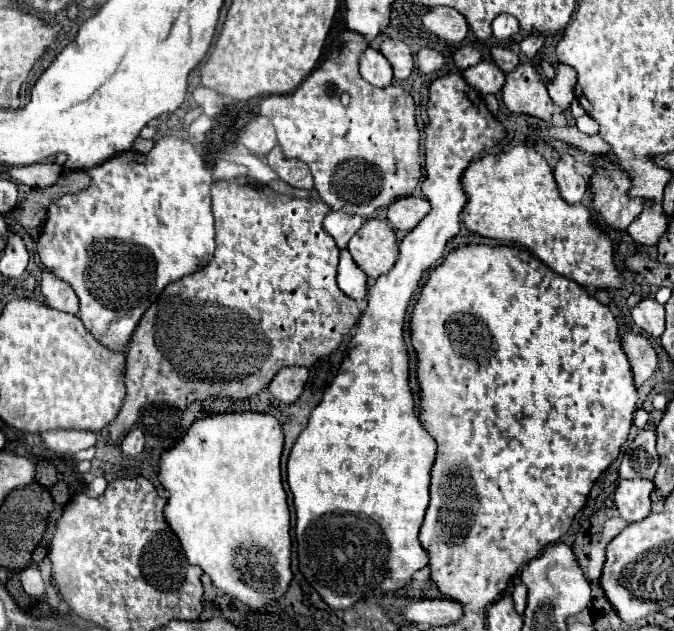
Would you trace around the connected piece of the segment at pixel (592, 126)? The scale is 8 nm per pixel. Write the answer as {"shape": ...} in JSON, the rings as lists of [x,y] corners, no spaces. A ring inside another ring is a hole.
{"shape":[[[587,114],[581,116],[581,118],[577,118],[577,128],[579,128],[583,134],[589,134],[589,136],[599,134],[599,124],[597,124],[595,120],[591,120]]]}

